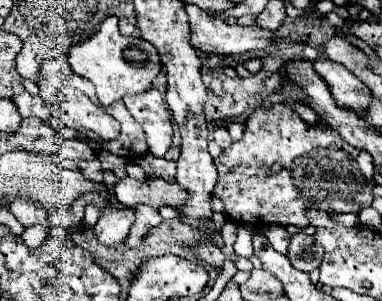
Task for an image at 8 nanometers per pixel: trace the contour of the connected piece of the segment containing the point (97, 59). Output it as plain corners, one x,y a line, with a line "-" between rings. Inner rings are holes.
107,17
87,39
79,41
77,45
71,45
67,59
77,75
89,79
95,85
97,97
103,107
109,107
125,95
149,89
161,69
157,49
153,49
153,45
141,37
121,35
117,17

